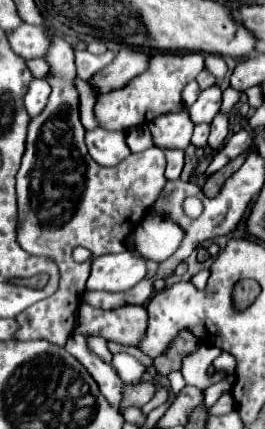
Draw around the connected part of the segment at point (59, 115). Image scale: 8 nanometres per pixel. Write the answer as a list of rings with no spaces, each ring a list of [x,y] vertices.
[[[48,31],[48,35],[50,47],[44,61],[50,67],[48,83],[52,93],[44,111],[28,123],[26,153],[22,157],[22,167],[16,173],[18,243],[30,255],[48,257],[58,265],[60,287],[52,297],[42,299],[16,315],[16,339],[44,339],[64,347],[76,327],[76,311],[80,307],[78,297],[82,297],[90,275],[90,263],[76,263],[72,259],[72,249],[82,245],[96,257],[126,251],[124,239],[140,225],[140,219],[166,183],[166,159],[158,147],[140,151],[138,157],[126,157],[114,167],[100,167],[88,155],[84,145],[86,131],[78,111],[78,91],[74,87],[74,49],[68,41],[56,37],[56,33]]]

